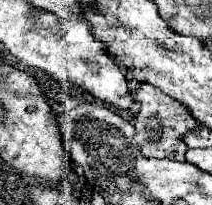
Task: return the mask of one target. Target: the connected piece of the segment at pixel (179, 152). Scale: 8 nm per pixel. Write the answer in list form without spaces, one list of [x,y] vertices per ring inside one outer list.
[[[137,84],[133,90],[133,98],[137,98],[141,104],[141,112],[135,118],[135,130],[137,130],[135,142],[139,144],[141,154],[145,154],[147,158],[159,158],[159,160],[169,158],[169,160],[185,162],[183,148],[187,146],[185,142],[181,142],[181,134],[195,128],[195,120],[191,118],[189,110],[181,106],[177,100],[161,94],[157,88],[147,84]]]

